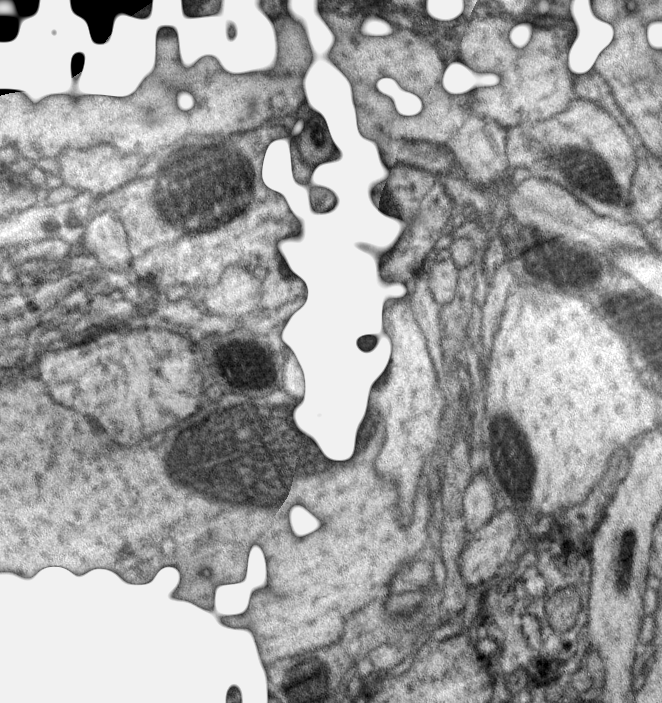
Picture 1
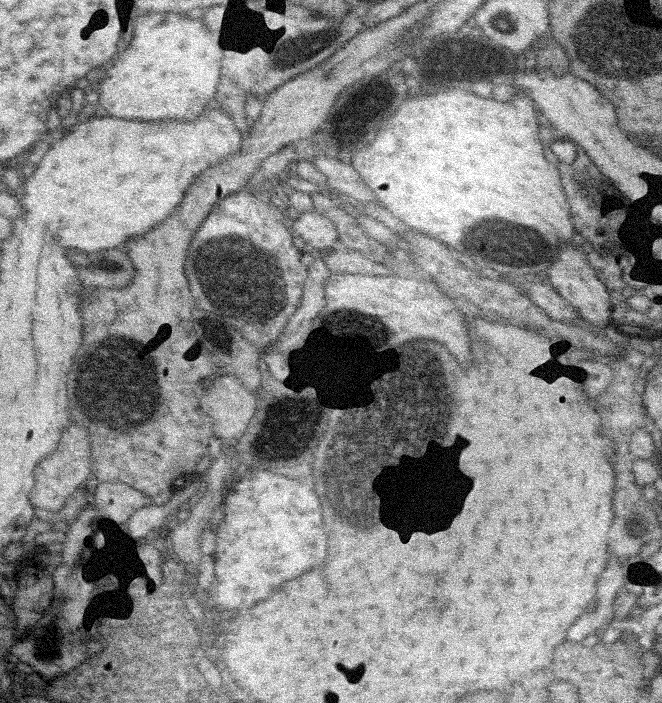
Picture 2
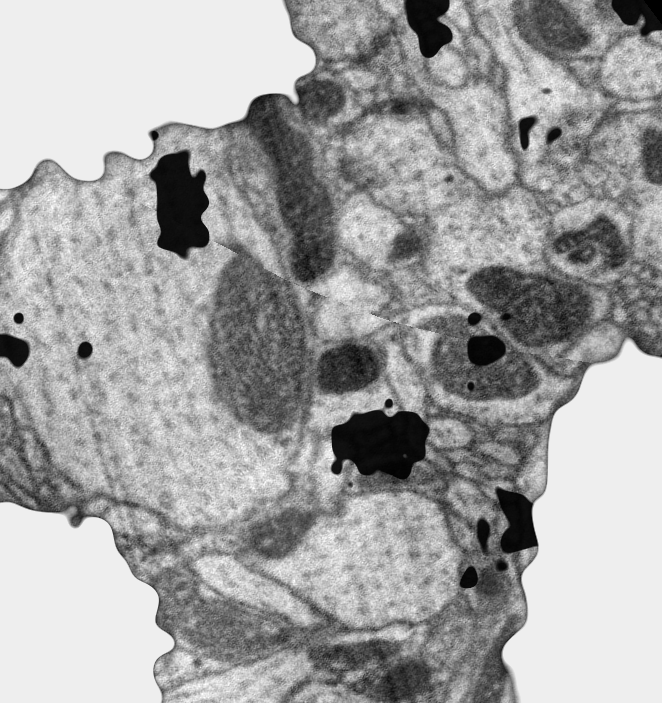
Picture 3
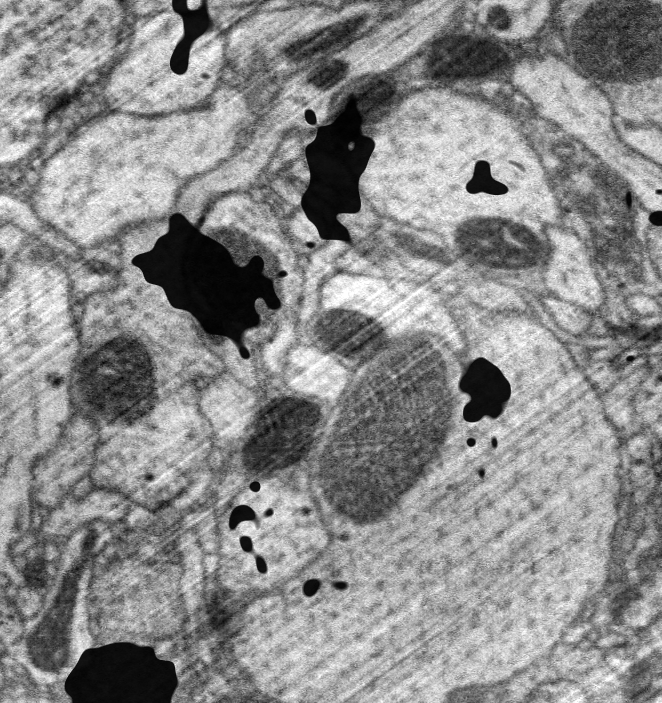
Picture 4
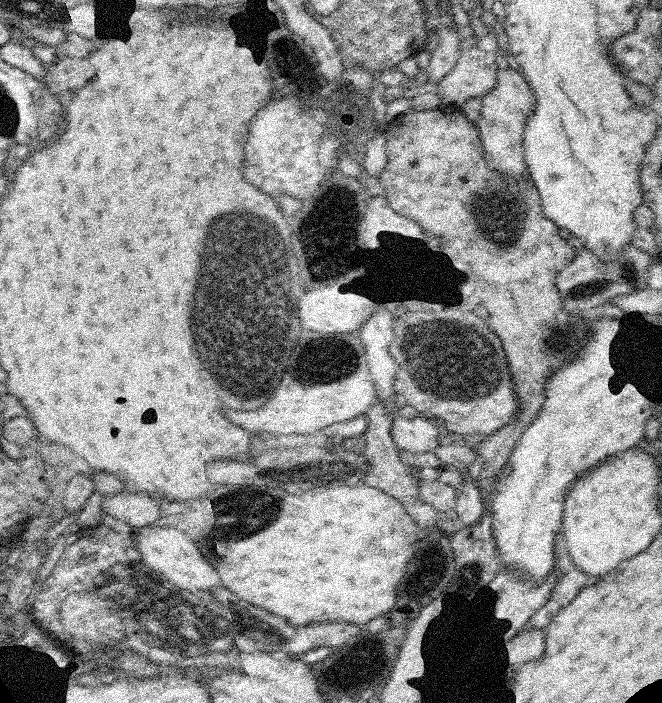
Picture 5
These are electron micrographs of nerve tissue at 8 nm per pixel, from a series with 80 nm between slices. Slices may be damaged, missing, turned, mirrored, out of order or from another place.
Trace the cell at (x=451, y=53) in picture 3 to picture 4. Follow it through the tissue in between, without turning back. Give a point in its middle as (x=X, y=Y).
(x=102, y=504)

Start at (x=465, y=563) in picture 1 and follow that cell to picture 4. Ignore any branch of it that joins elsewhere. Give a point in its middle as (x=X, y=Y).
(x=569, y=274)

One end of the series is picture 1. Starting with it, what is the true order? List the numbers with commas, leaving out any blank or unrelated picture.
1, 2, 4, 5, 3

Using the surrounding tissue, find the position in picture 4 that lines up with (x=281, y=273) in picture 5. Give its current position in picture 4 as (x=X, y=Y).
(x=338, y=433)

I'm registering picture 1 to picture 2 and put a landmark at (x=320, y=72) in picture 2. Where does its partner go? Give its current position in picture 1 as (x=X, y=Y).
(x=587, y=212)

